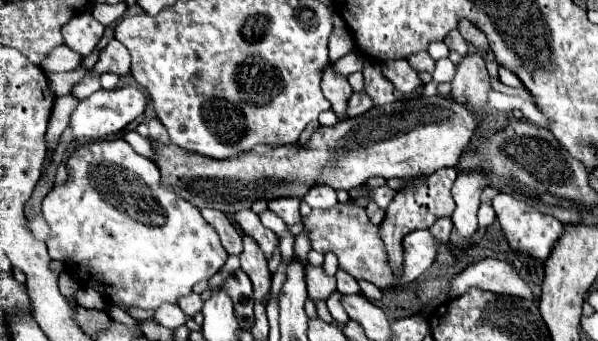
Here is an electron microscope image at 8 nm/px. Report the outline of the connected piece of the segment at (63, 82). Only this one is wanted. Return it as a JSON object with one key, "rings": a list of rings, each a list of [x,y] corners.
{"rings":[[[79,67],[79,69],[69,71],[69,73],[53,73],[53,75],[47,75],[49,87],[55,91],[57,97],[63,97],[63,95],[67,95],[67,93],[71,91],[73,83],[77,83],[77,81],[79,81],[83,75],[87,75],[87,73],[89,73],[89,69]]]}

